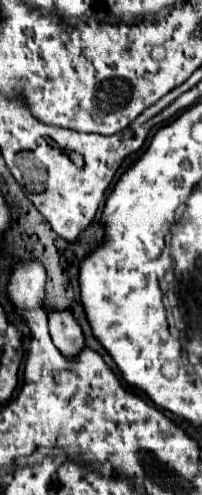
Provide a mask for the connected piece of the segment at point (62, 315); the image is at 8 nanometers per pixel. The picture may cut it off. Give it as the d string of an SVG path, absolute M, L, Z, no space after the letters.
M69 309L49 311L49 331L55 347L65 357L75 357L85 347L81 327L77 325Z

